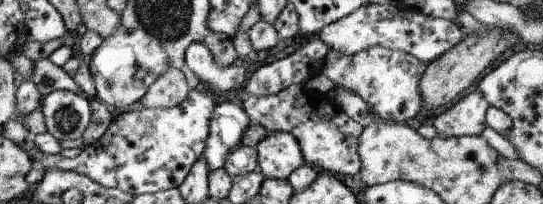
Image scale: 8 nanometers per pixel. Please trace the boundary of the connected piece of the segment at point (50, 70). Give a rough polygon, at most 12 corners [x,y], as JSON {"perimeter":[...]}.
{"perimeter":[[48,59],[34,62],[30,80],[41,98],[57,90],[84,96]]}

